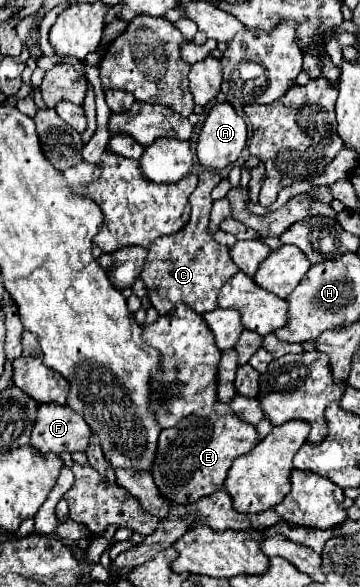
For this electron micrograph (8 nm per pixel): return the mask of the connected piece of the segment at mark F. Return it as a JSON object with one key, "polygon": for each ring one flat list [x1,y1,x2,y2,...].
{"polygon":[[42,404,38,422,34,424,30,444,40,452,86,452,92,430,82,414,72,412,66,405]]}

